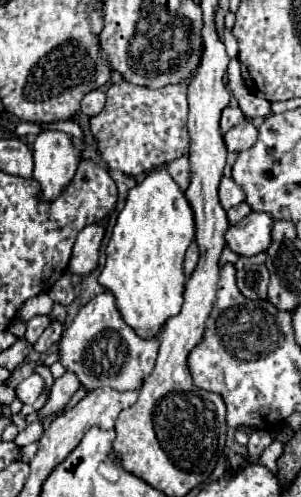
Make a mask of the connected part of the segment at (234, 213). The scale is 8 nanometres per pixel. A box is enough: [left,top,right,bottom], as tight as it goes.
[228,203,252,225]

